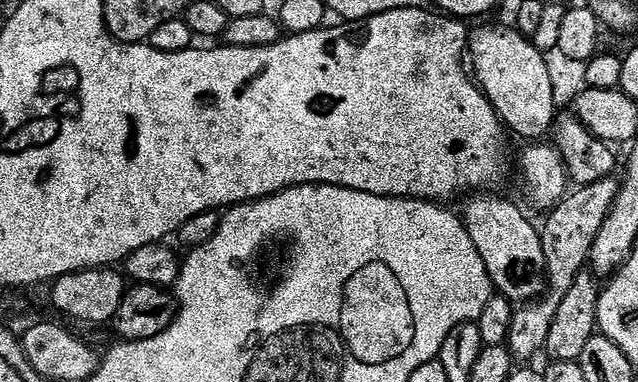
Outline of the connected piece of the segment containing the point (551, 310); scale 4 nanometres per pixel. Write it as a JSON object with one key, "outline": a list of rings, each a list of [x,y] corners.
{"outline":[[[614,176],[601,179],[597,183],[580,185],[546,214],[547,222],[541,225],[545,263],[547,264],[547,284],[545,292],[538,299],[520,304],[513,315],[509,348],[511,356],[527,363],[530,357],[542,354],[547,347],[549,327],[553,327],[553,315],[561,307],[561,299],[573,287],[573,279],[588,264],[591,248],[601,231],[601,223],[609,215],[619,194],[620,182]]]}

